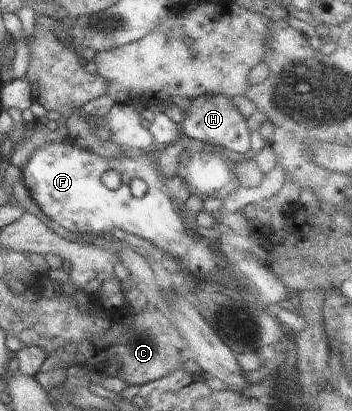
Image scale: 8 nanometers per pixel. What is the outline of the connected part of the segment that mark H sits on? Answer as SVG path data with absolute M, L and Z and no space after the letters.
M222 95L200 96L192 99L190 107L183 109L184 116L180 123L183 138L192 137L200 141L213 143L216 147L236 151L238 155L246 156L250 153L253 134L250 132L247 119L238 113L231 98Z

